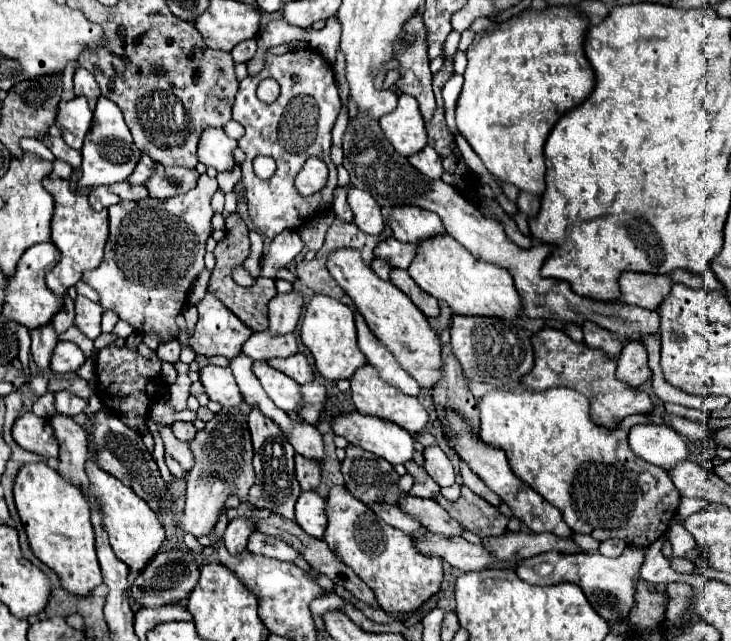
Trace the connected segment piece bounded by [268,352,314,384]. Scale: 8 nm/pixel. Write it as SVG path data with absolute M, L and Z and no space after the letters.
M296 352L294 356L288 356L288 358L270 358L268 360L276 370L284 372L286 376L290 376L292 380L296 380L298 384L306 384L314 378L312 374L312 368L306 360L306 356L302 352Z

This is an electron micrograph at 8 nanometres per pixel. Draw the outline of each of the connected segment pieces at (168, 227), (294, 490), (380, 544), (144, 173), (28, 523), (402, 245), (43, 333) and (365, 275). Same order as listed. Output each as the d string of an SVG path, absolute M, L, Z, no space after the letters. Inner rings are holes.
M202 174L200 180L198 180L198 186L196 186L194 190L186 192L186 194L178 194L178 196L166 198L166 200L146 198L146 200L138 200L138 202L118 202L118 204L114 204L114 206L108 208L108 212L110 212L110 236L108 236L108 244L106 244L106 250L104 250L104 260L102 260L102 264L100 264L98 268L88 270L88 272L84 272L84 276L82 276L82 280L84 280L88 286L92 286L92 288L100 294L100 304L102 304L104 310L114 310L122 320L126 320L128 324L132 324L134 330L138 330L138 332L144 332L144 334L146 334L146 332L160 334L162 342L172 340L172 338L178 338L176 316L178 316L178 312L180 312L180 310L184 308L184 304L186 304L186 294L190 292L192 282L194 282L196 276L204 270L204 252L206 252L204 248L206 248L208 236L212 234L212 224L210 224L210 220L212 220L212 216L214 216L214 210L212 210L212 206L210 206L210 200L212 200L212 196L214 196L216 190L218 190L216 178L210 178L208 174Z
M252 408L248 416L248 426L252 432L252 444L254 444L254 472L256 472L256 482L250 488L248 500L254 508L258 510L268 510L272 514L282 516L284 520L294 520L294 504L300 496L300 486L294 474L294 448L290 448L286 436L282 436L282 430L258 412L258 408Z
M334 486L330 490L330 498L326 502L328 528L324 540L330 550L350 566L362 582L374 592L382 610L390 616L400 616L418 610L426 600L430 600L442 584L442 558L438 556L422 556L416 552L414 542L402 530L388 526L378 520L374 512L358 498L350 496L344 486Z
M142 154L142 156L140 156L140 162L136 164L134 172L128 176L126 182L130 182L130 184L144 184L144 182L148 180L152 168L154 168L154 160L150 160L150 156Z
M42 462L26 464L16 476L14 500L30 542L30 550L40 562L58 574L66 592L74 596L88 596L102 584L90 522L90 504L80 488L74 488L70 482L62 480L56 470Z
M394 236L384 238L376 248L374 248L374 256L386 260L390 266L394 268L402 268L406 270L414 258L416 246L410 242L400 242Z
M44 324L40 328L32 328L30 338L32 338L32 358L34 358L34 362L42 370L48 368L54 344L58 342L58 336L56 336L54 328L50 328L50 324Z
M342 248L328 256L328 270L332 278L344 288L344 292L354 300L354 308L362 312L366 324L376 334L376 338L396 356L398 364L420 384L424 390L432 390L442 380L442 358L440 358L440 338L428 324L428 318L414 306L412 300L404 296L402 290L394 288L392 282L378 278L370 266L362 264L358 252Z

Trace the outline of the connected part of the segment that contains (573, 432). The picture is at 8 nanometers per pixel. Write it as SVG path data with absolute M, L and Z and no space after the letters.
M564 386L544 392L492 390L480 400L480 438L506 452L512 472L556 506L572 532L588 534L598 542L620 538L634 548L648 548L658 540L668 530L680 504L680 492L674 488L666 470L648 464L630 450L628 430L634 424L648 422L646 416L636 414L624 418L624 422L614 430L596 426L588 416L588 398Z

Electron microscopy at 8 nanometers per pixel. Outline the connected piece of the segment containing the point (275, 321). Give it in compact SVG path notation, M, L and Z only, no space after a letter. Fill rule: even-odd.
M292 290L290 294L276 294L270 300L270 332L274 334L288 334L296 328L296 322L302 314L304 306L304 294L298 290Z

